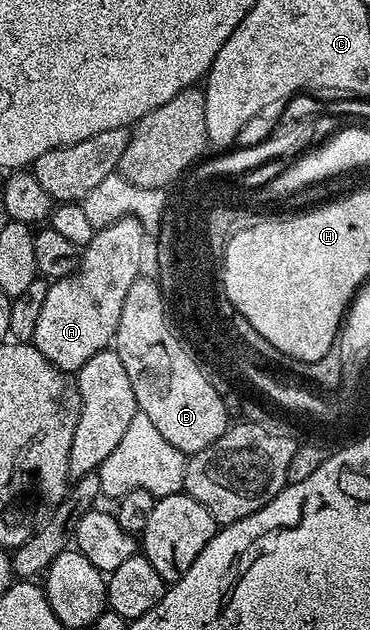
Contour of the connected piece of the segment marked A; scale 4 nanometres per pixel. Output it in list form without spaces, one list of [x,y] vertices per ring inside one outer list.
[[[125,216],[111,226],[98,228],[80,253],[77,271],[50,283],[31,343],[56,368],[76,374],[85,365],[87,358],[95,358],[95,354],[106,351],[114,343],[119,314],[123,314],[123,298],[127,298],[127,290],[131,290],[133,283],[142,275],[141,255],[145,252],[145,236],[147,229],[134,216]]]

